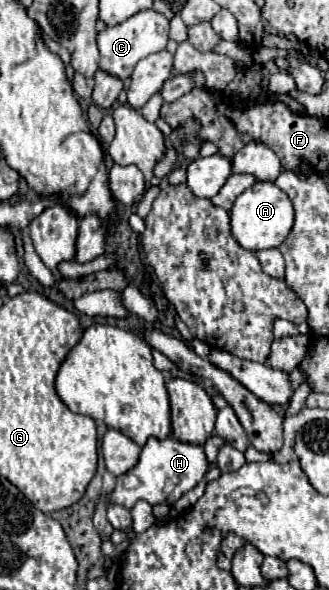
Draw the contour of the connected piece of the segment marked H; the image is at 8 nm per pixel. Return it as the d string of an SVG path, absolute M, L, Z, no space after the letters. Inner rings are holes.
M172 435L166 437L164 441L156 441L152 437L142 447L138 465L132 467L128 473L118 477L116 489L112 491L110 501L112 503L120 503L120 505L124 505L128 509L132 509L134 503L140 501L140 499L148 501L150 505L156 505L156 503L172 505L184 493L194 489L206 477L208 471L210 471L210 465L208 465L208 459L204 455L204 447L202 445L182 443L176 437L172 437ZM166 487L170 487L168 493L166 493Z

